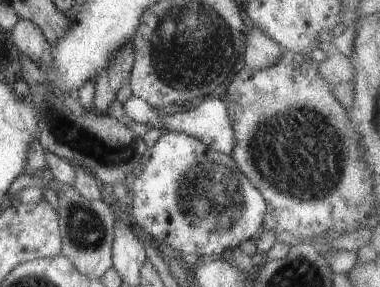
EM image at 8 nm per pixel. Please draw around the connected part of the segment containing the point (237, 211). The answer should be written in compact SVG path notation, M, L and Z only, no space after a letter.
M164 131L148 150L148 160L131 184L131 223L140 226L153 242L167 244L183 255L219 254L234 249L262 230L266 201L235 165L230 155L220 154L195 138Z

